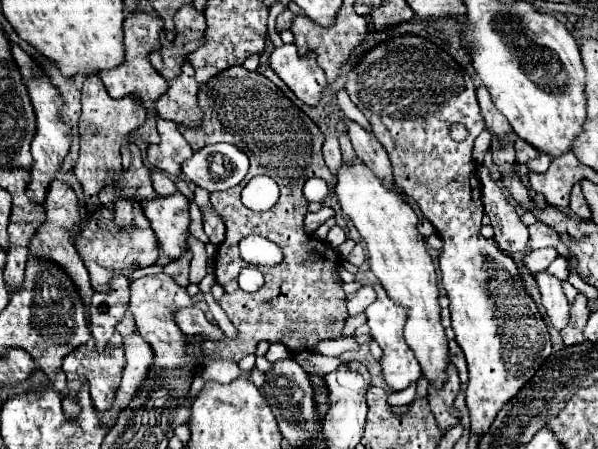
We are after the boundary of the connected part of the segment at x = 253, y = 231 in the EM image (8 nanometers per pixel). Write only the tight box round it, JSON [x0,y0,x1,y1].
[178,67,348,363]

